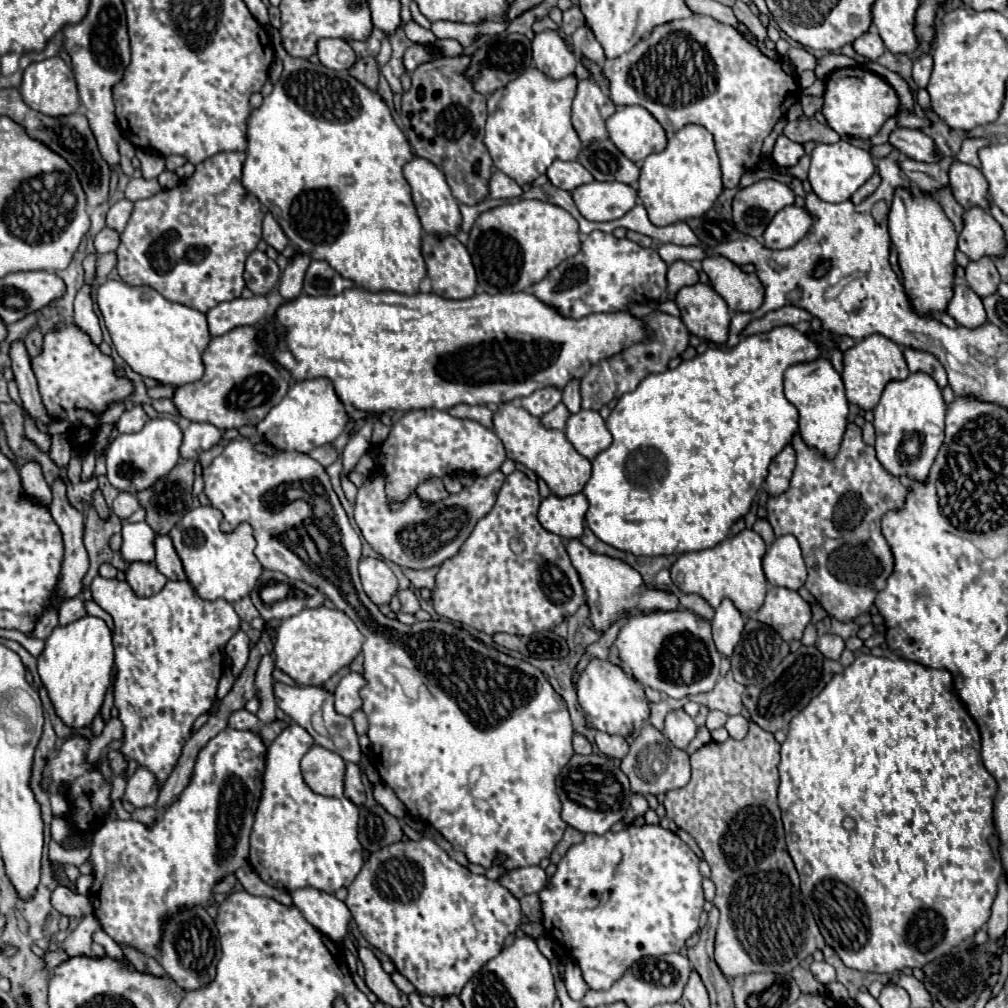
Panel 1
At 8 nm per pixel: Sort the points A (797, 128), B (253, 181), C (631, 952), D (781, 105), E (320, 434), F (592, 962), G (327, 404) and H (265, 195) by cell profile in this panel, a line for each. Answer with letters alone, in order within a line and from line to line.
A
B H
C F
D
E G

